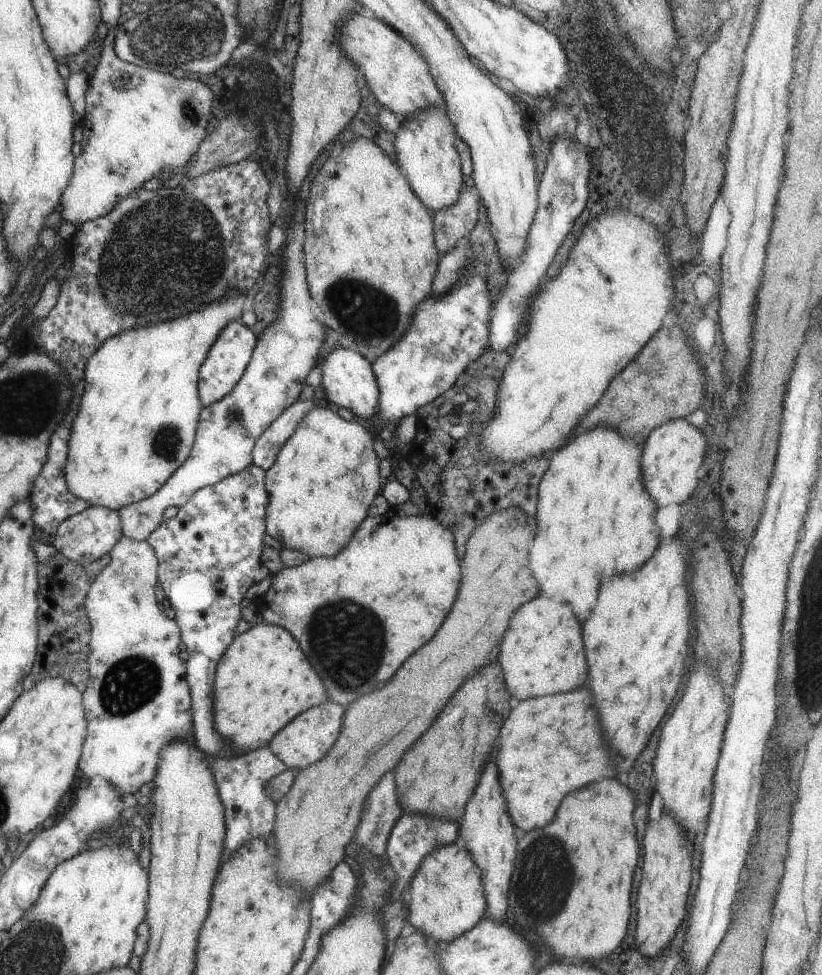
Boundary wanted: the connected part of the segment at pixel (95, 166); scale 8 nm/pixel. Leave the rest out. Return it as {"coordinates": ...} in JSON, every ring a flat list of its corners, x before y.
{"coordinates":[[116,26,108,28,105,37,100,44,99,57,95,66,94,74,88,77,87,90,84,94,84,113,79,124,82,128,82,138,80,140,81,153,74,158,72,164,72,175,69,179,68,185,65,187,63,194,60,196,59,212,62,218,62,222,70,222,75,227,78,227,85,221,100,217,107,214,121,199,124,199,130,192,135,189,139,189,141,184,151,177,155,176,157,172,161,170,170,170,172,168,179,168,185,166,194,152,196,152,198,144,203,140,203,137,207,134,212,125,209,124,209,120,214,120,211,117,210,103,215,98,211,96,213,94,205,84,201,84,199,81,195,81,186,77,178,79,170,75,170,73,158,73,140,66,134,65,131,62,120,61,115,56,113,50,113,39,116,35]]}

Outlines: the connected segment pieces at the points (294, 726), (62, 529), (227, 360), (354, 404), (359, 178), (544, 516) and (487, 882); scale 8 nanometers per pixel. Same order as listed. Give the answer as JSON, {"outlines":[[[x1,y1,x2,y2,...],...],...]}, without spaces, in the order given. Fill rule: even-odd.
{"outlines":[[[329,700,312,706,294,716,284,727,281,727,269,739,267,747,289,769,297,770,297,766,299,768,309,766,315,760,319,760,335,742,339,726,341,726,341,714,343,714,343,706,333,704]],[[89,505,87,508,81,510,81,512,68,516,57,525,52,545,65,558,82,565,83,563,93,562,105,553,108,553,121,537,122,532,118,511]],[[229,321,223,327,223,330,209,347,205,360,198,370,197,392,202,407,220,399,233,388,234,384,241,378,245,366,251,358,255,341,255,334,250,328,242,325,240,321]],[[339,346,328,355,320,357,317,364,321,368,321,386,323,392,330,400,332,407,343,406,351,410,355,416,371,418,378,412,379,389,370,365,370,362,351,349]],[[354,138,346,142,337,156,328,157,321,168,315,174,311,182,309,198,305,200,304,206,304,267,306,270,306,283,309,294,315,304,321,308,324,317,324,327,331,328,338,334,350,334,357,344,370,346,372,355,378,357,385,352,394,342,407,330,409,320,414,315,415,306,423,298,431,297,431,283,436,273,439,254,434,245,432,232,432,215,423,206,423,203,414,195,410,189,407,179,401,176,402,172,397,168,393,157,379,146,373,144,368,138]],[[596,426,576,436,559,448,549,460,536,492,537,532,529,548,527,568,539,584,539,594,555,602,569,602,577,620,585,620,595,606,599,578,627,572,641,566,659,542,659,528,655,524,653,500,649,498,640,477,642,446,629,438,621,438,613,429]],[[489,760,483,766,477,788,473,790,473,794,471,794,471,798,465,804,463,810,465,812,461,816,459,832,457,832,454,843,471,855,480,870,486,910,489,912,489,917,494,921,501,921,503,920,503,914,505,914,505,908,508,906,509,879,513,872,513,859,516,855,518,838,515,837,516,826,511,820,510,814,507,814,507,806,505,806,505,800,501,796,501,788,499,788,499,782,497,782,497,770,495,770,493,760]]]}

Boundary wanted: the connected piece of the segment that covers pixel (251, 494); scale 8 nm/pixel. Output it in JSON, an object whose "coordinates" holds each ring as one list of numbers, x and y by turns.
{"coordinates":[[247,465,219,482,198,488,178,507,175,516,162,520,146,538,158,562,157,582,174,610,180,641,189,653,186,681,191,697,193,742,209,757,236,756,224,749,224,740,214,731,211,690,218,658,235,636,245,590,270,575,260,557,267,501,264,470]]}

